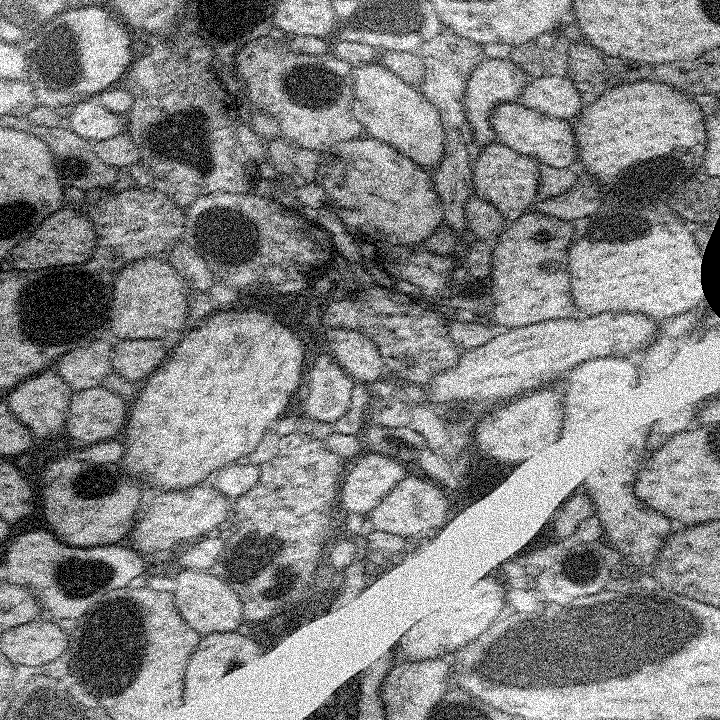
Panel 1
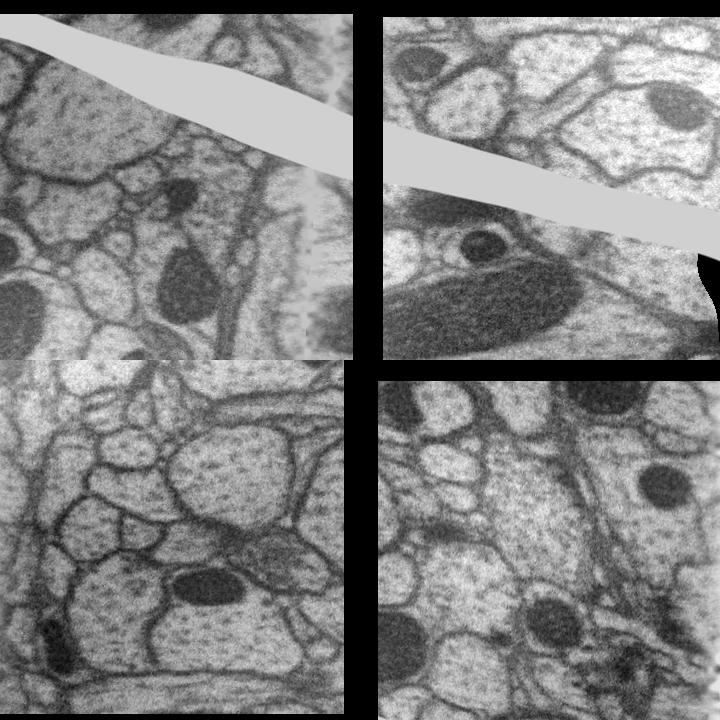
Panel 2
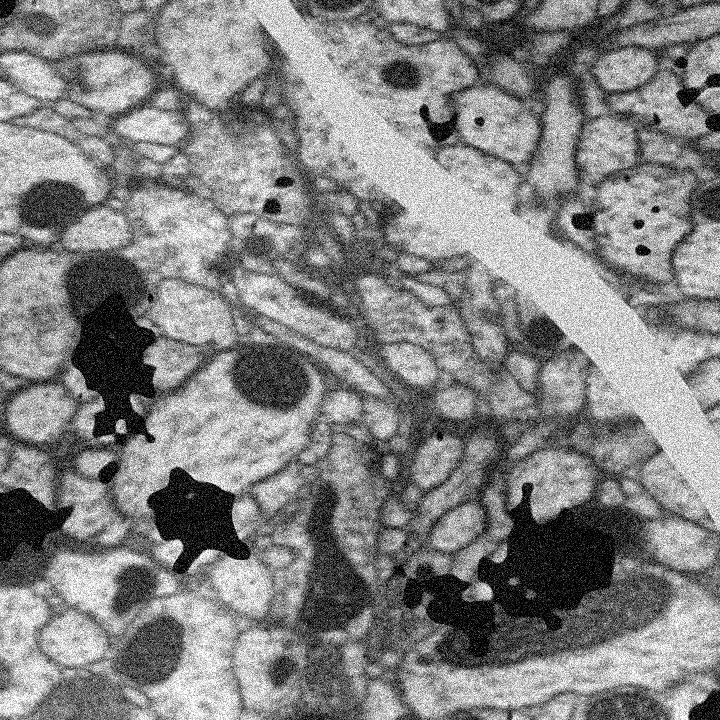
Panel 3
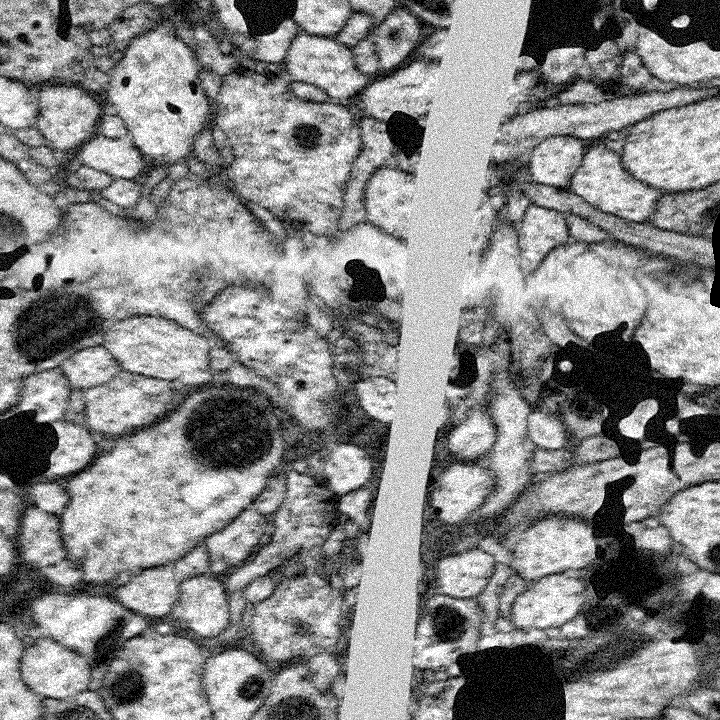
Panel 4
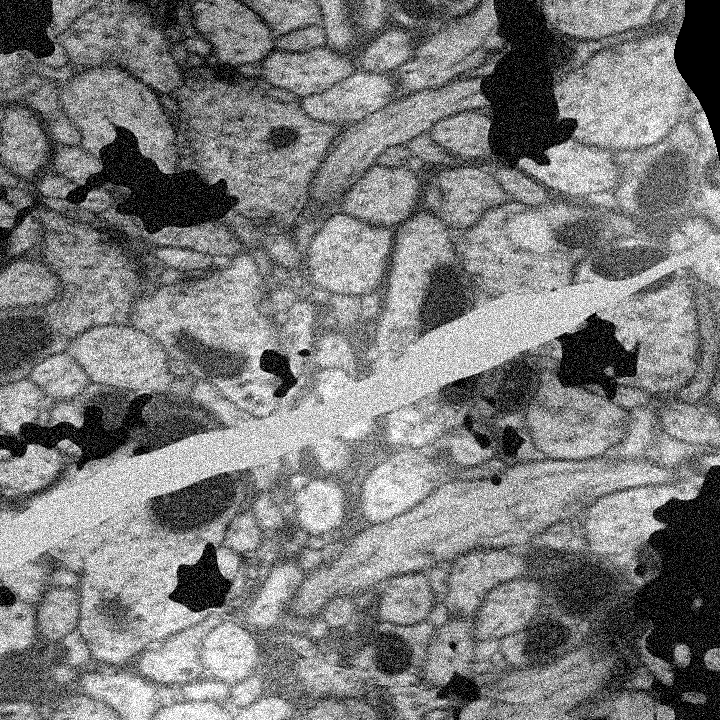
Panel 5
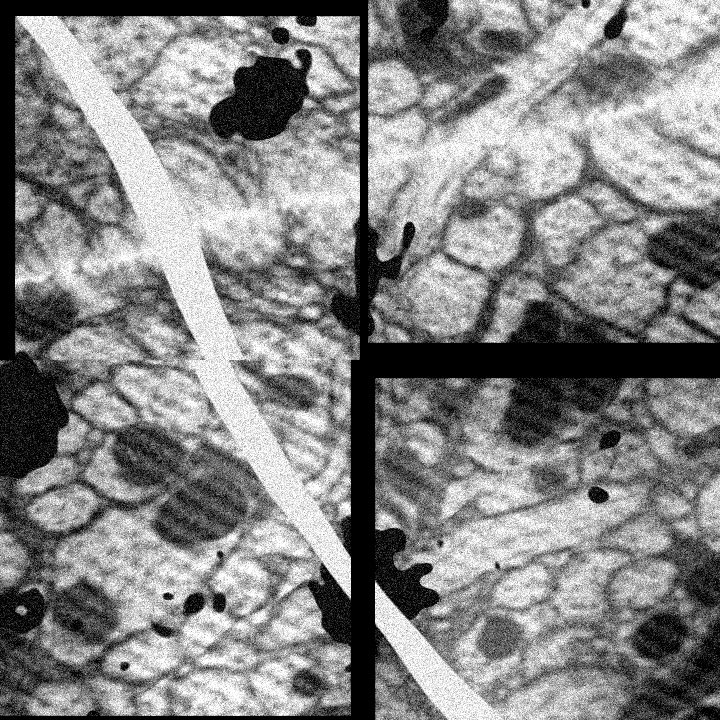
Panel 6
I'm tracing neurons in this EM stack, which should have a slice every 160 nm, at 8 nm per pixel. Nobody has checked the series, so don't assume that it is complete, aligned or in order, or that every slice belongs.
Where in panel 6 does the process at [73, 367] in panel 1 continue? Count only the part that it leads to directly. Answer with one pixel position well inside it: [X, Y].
[100, 405]

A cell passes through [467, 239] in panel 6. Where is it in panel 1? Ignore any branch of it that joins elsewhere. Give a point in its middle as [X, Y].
[390, 110]

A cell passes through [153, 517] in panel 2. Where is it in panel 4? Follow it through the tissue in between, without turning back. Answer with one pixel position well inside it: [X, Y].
[600, 178]

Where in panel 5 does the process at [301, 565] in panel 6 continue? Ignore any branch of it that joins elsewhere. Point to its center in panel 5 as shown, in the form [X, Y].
[269, 610]

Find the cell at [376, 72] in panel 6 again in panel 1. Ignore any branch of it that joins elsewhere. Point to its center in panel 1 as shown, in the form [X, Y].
[303, 8]

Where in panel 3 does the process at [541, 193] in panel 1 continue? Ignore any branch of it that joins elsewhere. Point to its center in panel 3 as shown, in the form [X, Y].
[655, 147]

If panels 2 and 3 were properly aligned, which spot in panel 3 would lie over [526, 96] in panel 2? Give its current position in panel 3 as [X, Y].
[614, 448]

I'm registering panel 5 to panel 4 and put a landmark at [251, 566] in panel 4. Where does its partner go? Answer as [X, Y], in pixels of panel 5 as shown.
[236, 607]

